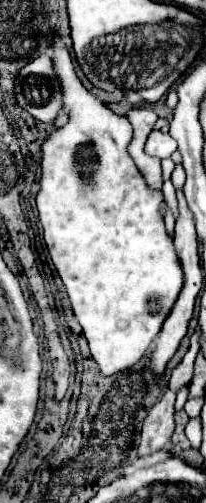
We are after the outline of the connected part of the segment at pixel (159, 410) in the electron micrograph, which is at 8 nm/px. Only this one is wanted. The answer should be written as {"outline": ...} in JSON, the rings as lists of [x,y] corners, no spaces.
{"outline":[[[166,391],[162,399],[148,411],[142,427],[142,443],[138,447],[140,455],[150,455],[170,441],[174,431],[174,391]]]}

